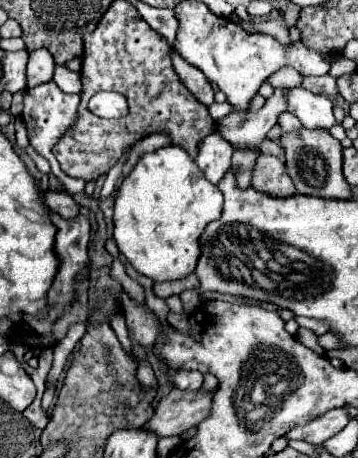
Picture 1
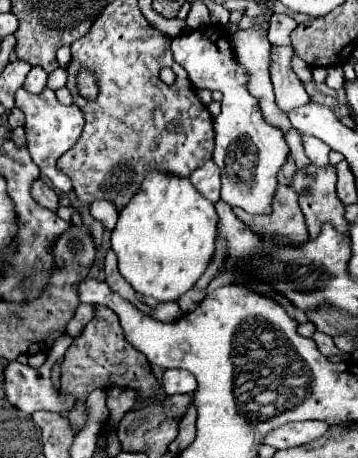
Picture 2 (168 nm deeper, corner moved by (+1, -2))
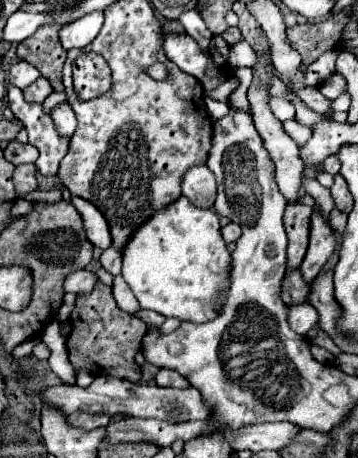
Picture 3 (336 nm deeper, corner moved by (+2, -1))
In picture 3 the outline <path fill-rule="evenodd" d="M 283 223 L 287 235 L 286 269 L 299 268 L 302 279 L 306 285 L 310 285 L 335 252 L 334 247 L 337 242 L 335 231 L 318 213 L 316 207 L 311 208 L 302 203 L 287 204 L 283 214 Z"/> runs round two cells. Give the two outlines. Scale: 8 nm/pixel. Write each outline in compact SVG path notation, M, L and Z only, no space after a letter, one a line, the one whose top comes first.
M302 203L287 204L283 214L287 235L286 269L296 269L304 261L309 245L313 208Z
M313 207L309 245L304 261L300 263L299 267L306 285L313 282L316 275L322 271L322 267L335 252L337 238L334 232L333 228L326 223L326 219L318 213L316 207Z

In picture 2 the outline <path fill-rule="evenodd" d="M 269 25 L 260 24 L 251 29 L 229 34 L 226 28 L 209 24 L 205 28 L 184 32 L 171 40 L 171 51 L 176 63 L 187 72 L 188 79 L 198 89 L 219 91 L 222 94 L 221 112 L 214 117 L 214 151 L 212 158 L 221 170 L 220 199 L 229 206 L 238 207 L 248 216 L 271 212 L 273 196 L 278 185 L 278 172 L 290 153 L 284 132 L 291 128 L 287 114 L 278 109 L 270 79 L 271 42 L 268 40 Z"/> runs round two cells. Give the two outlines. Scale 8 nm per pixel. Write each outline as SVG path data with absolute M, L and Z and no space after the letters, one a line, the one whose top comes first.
M268 23L260 24L243 31L239 29L235 31L235 33L230 34L231 45L233 45L233 49L235 53L237 53L242 66L249 72L248 89L250 95L254 95L254 98L257 99L258 106L261 108L262 118L264 118L265 122L270 124L270 126L277 127L277 130L284 133L291 128L291 122L287 118L287 114L281 112L276 105L276 98L270 79L272 46L267 38L268 29Z
M209 24L205 28L184 32L171 40L171 51L176 63L179 63L187 72L188 79L198 89L219 91L222 94L221 112L214 117L214 151L212 158L221 170L220 199L229 203L229 206L238 207L248 216L268 214L271 212L273 196L278 185L278 172L286 162L290 153L289 146L285 142L284 134L277 127L270 126L262 118L261 108L257 99L250 95L248 89L249 72L245 70L238 59L237 53L231 45L231 36L226 28L220 28L215 24Z

